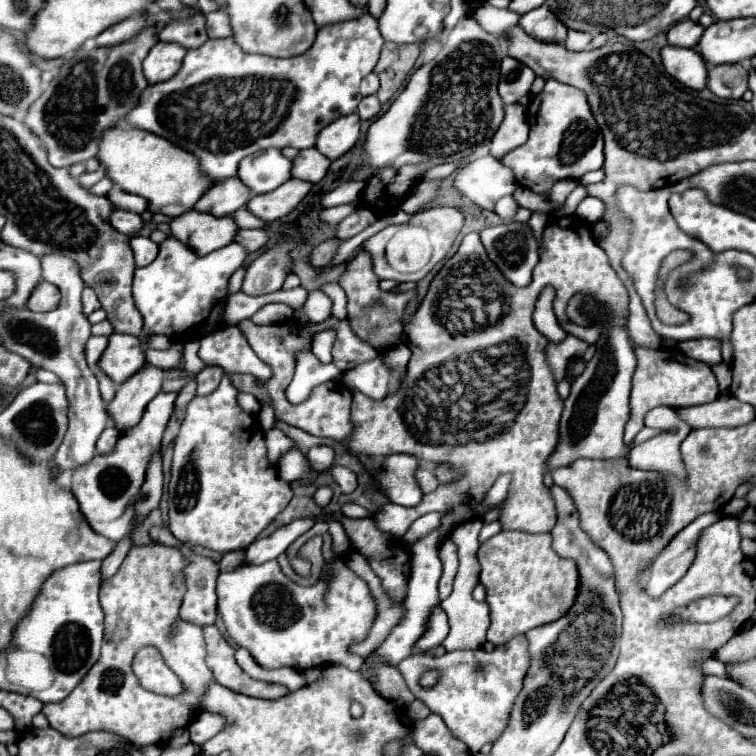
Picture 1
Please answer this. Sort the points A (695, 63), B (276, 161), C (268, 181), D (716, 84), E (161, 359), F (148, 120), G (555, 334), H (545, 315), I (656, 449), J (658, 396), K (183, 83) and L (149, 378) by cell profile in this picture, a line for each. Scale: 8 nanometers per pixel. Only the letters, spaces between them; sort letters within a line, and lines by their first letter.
A
B C
D
E
F K
G H
I
J
L

